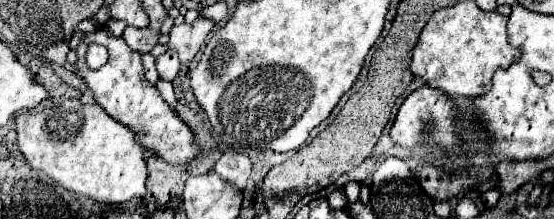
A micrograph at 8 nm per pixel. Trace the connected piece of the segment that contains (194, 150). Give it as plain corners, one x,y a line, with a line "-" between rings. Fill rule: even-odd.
99,27
93,33
83,33
81,35
81,45
75,51
77,51
75,73
87,83
87,87
95,95
95,101
113,119
121,121
123,125
127,125
129,129
135,131
137,141
143,147
155,151
159,157
163,157
167,163
173,163
173,165
185,165
185,163
193,163
197,159
199,147
193,141
193,133
175,115
175,111
161,99
155,85
151,85
145,79
143,65
141,65
141,55
137,51
131,51
127,47
127,43
121,37
115,37
107,27
-
91,43
101,43
109,51
109,61
97,71
91,71
85,65
85,51
87,51
87,45
91,45

